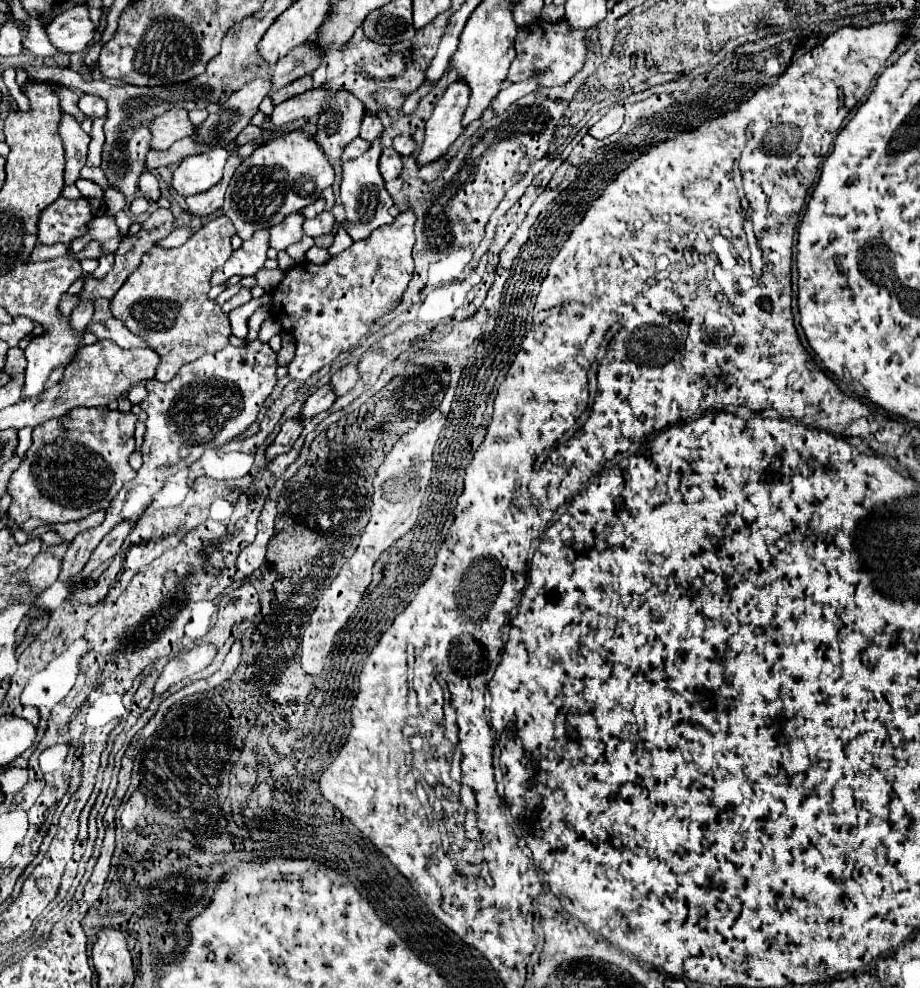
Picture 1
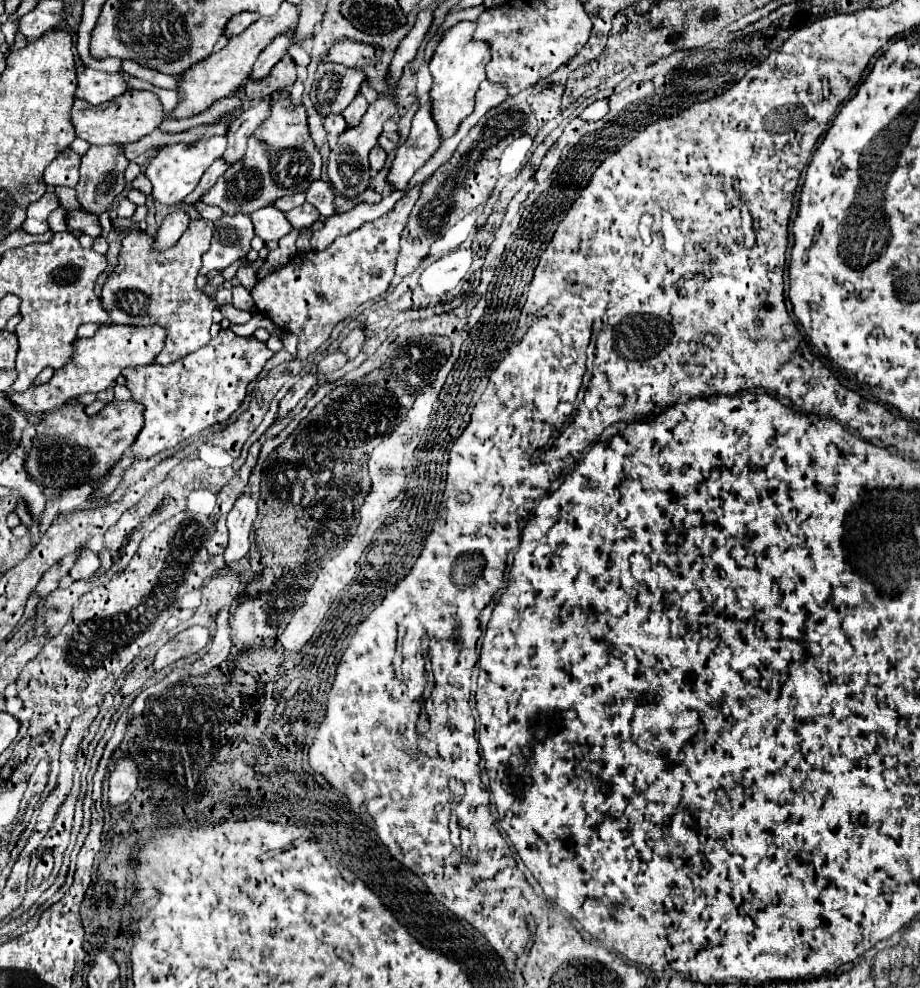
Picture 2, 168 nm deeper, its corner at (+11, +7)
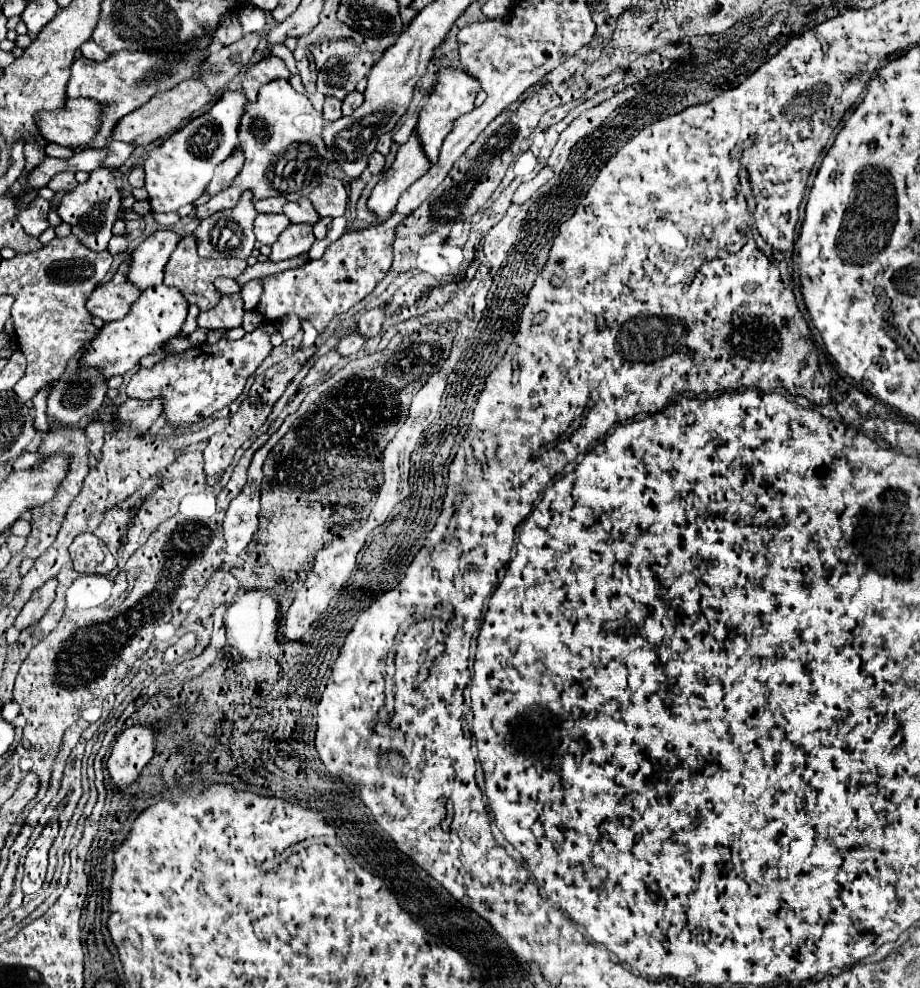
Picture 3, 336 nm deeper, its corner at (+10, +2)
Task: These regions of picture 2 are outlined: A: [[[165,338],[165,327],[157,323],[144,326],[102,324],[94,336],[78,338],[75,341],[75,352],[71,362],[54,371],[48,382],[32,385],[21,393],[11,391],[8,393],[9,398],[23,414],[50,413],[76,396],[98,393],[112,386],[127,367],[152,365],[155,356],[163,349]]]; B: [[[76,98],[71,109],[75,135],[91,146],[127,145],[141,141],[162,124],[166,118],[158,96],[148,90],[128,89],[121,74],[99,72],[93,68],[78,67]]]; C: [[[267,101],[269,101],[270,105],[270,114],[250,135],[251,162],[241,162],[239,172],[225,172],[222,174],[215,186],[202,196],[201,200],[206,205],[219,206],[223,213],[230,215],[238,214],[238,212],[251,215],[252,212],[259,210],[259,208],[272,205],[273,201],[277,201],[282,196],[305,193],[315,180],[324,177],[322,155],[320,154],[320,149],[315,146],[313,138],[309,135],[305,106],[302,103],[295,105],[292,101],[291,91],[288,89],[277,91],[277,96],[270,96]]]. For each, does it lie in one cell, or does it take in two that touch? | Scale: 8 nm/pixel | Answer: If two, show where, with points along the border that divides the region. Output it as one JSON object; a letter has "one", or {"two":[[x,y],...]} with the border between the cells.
{"A":"one","B":{"two":[[127,88],[123,93],[96,104],[76,97]]},"C":"one"}

